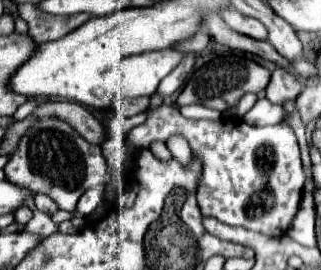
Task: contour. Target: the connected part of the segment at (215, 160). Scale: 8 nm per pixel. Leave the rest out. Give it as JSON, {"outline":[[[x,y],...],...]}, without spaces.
{"outline":[[[161,104],[147,110],[147,120],[129,132],[129,142],[135,148],[149,148],[153,142],[167,142],[171,136],[183,136],[189,142],[193,158],[201,160],[201,180],[197,186],[197,202],[203,216],[213,216],[223,224],[241,226],[267,236],[283,236],[291,226],[305,184],[301,168],[299,144],[293,130],[285,124],[249,126],[241,120],[189,120],[183,118],[177,106]]]}

